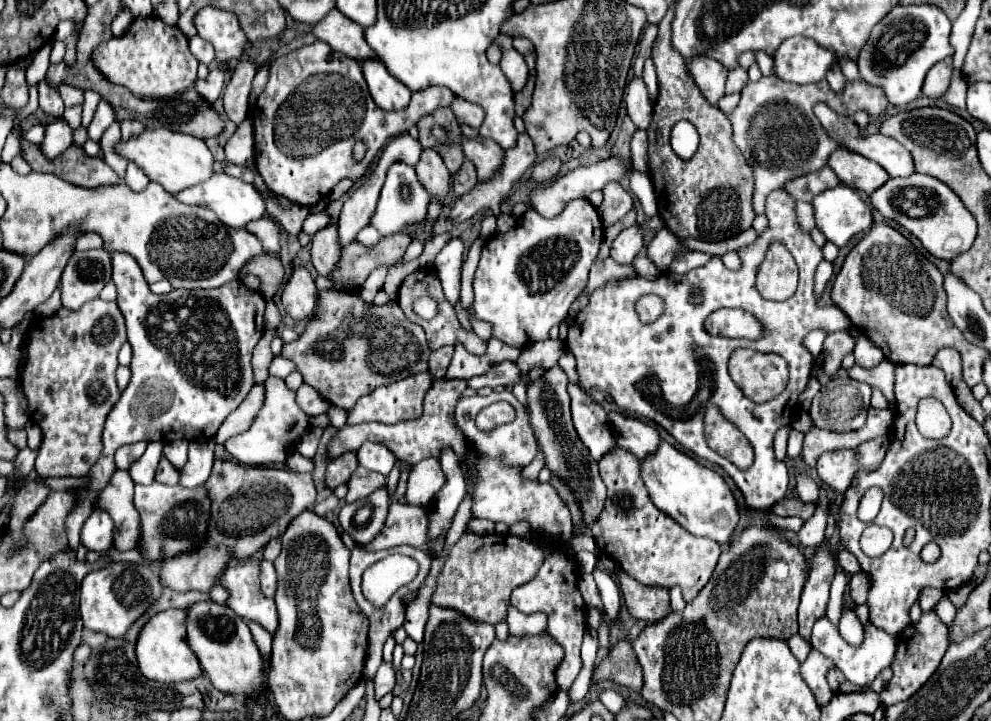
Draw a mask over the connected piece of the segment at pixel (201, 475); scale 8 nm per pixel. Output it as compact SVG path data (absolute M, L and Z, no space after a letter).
M201 438L201 440L191 440L189 444L189 460L181 470L181 486L195 488L199 484L205 484L207 478L211 476L213 468L213 450L215 442L213 438Z

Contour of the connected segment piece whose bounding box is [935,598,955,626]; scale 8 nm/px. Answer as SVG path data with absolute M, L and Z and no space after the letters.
M941 598L941 600L939 600L939 604L935 606L935 612L939 614L939 618L941 618L941 620L943 620L947 626L951 624L953 610L955 610L955 606L953 606L953 604L949 604L949 602L947 602L947 604L943 604L943 598Z

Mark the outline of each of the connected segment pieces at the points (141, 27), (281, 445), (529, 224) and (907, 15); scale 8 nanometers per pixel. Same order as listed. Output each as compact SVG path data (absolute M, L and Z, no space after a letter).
M157 16L137 18L123 36L111 38L109 42L95 48L93 62L113 84L127 86L139 98L153 100L171 98L191 88L197 80L199 66L199 60L189 50L187 36L179 32L177 26L163 26L161 18Z
M269 376L265 382L265 404L255 416L249 430L231 436L225 440L225 450L245 466L263 466L263 468L279 468L283 466L283 458L289 454L291 446L299 440L299 436L307 430L309 418L295 404L295 392L285 386L281 378Z
M585 198L569 202L563 214L553 220L529 208L509 232L495 232L485 242L473 280L473 316L489 322L493 338L511 348L527 348L533 342L547 340L549 330L565 320L569 306L585 290L603 232L605 226L597 210Z
M897 4L869 34L867 42L863 44L857 68L861 80L869 86L877 86L885 92L889 104L903 106L913 102L923 88L925 74L931 66L941 62L947 56L953 56L953 46L949 44L951 22L931 4L921 6L901 6Z

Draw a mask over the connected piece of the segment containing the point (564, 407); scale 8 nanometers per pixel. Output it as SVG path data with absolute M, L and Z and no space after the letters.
M549 368L541 378L533 380L527 386L527 408L529 408L529 424L537 438L539 450L545 456L545 466L551 470L553 476L561 478L571 492L575 494L575 500L579 502L579 508L583 512L583 526L591 528L605 504L605 484L599 476L597 462L591 458L587 446L581 442L581 438L575 432L575 426L571 422L571 410L569 410L569 394L567 394L569 378L559 368Z

